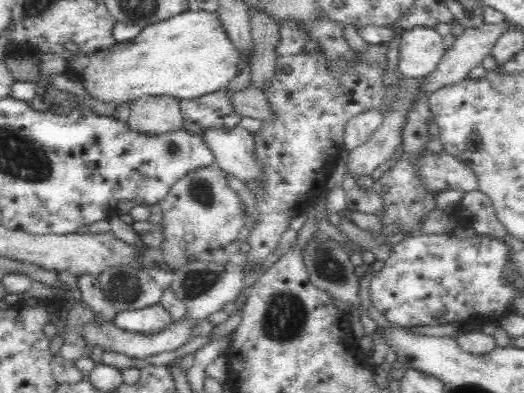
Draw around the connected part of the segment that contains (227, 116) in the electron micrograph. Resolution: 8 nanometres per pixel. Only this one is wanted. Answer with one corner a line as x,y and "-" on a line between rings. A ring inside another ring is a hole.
226,88
200,98
181,101
181,114
186,122
216,128
234,128
241,124
241,115
232,109

